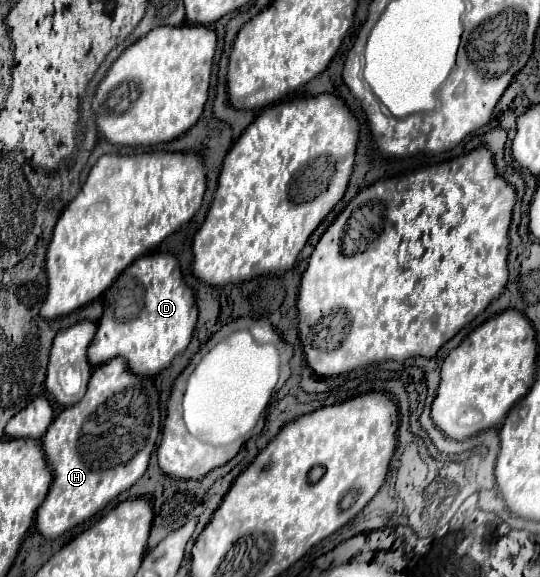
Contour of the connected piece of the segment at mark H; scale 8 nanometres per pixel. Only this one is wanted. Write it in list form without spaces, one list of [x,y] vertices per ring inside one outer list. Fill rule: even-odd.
[[[116,357],[94,369],[88,391],[84,399],[76,405],[66,407],[52,423],[44,435],[44,453],[54,471],[54,481],[44,503],[36,511],[36,527],[46,539],[56,539],[68,529],[88,521],[104,505],[116,499],[122,491],[132,487],[148,469],[150,455],[154,451],[160,431],[160,411],[158,411],[158,393],[152,379],[138,377],[126,369],[126,363]]]

